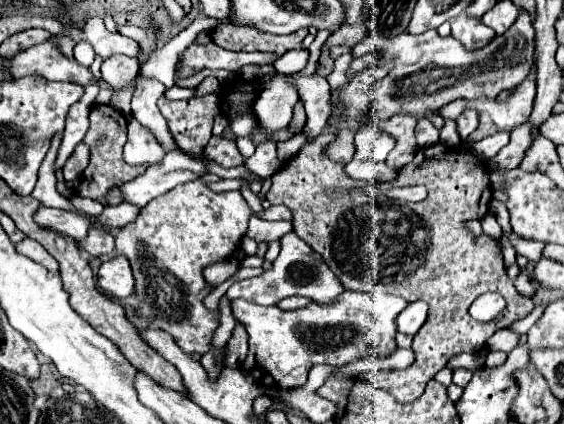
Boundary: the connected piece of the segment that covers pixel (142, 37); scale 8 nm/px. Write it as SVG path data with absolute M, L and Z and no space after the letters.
M117 26L117 30L120 34L130 37L137 41L143 52L150 56L156 51L157 43L154 37L149 34L145 29L135 26Z

